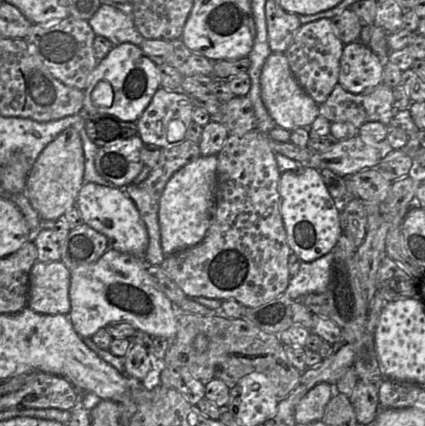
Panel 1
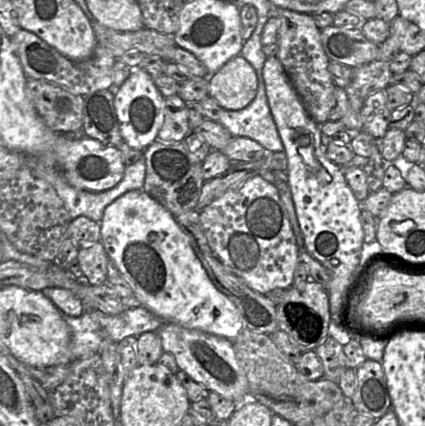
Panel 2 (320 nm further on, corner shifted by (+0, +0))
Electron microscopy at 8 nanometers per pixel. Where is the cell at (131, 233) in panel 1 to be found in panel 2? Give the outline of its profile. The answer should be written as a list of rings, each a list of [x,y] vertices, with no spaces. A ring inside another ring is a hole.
[[[143,190],[128,191],[109,204],[100,221],[100,242],[134,295],[164,322],[233,340],[244,328],[235,304],[210,280],[188,236],[163,205]]]

